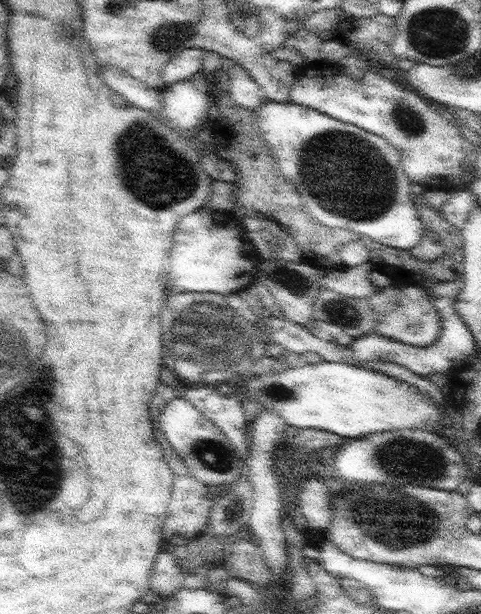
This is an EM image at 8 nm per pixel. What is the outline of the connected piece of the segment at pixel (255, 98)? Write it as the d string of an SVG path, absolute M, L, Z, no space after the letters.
M235 63L227 74L230 78L230 95L240 107L257 111L269 101L264 90L240 64Z

